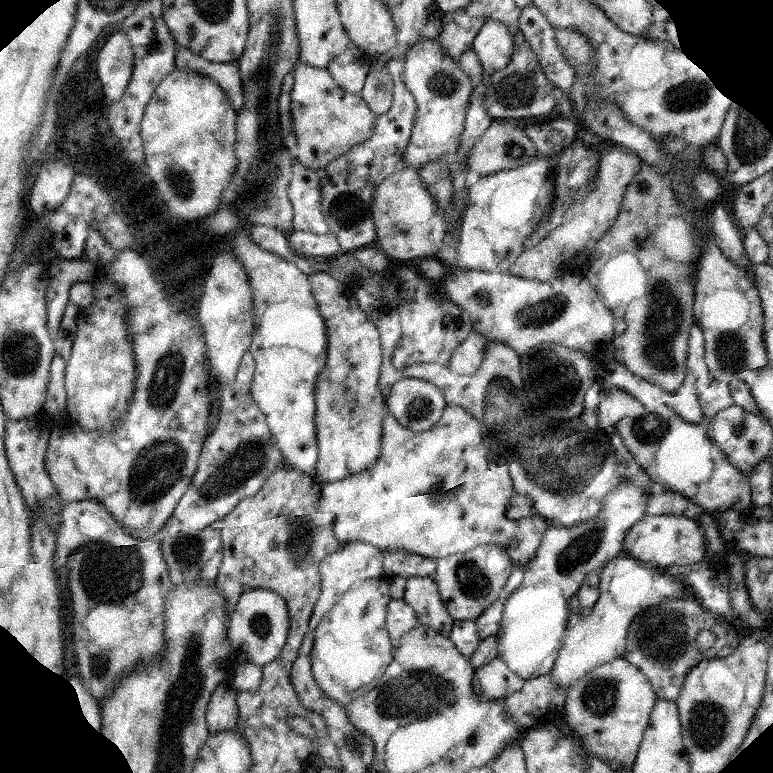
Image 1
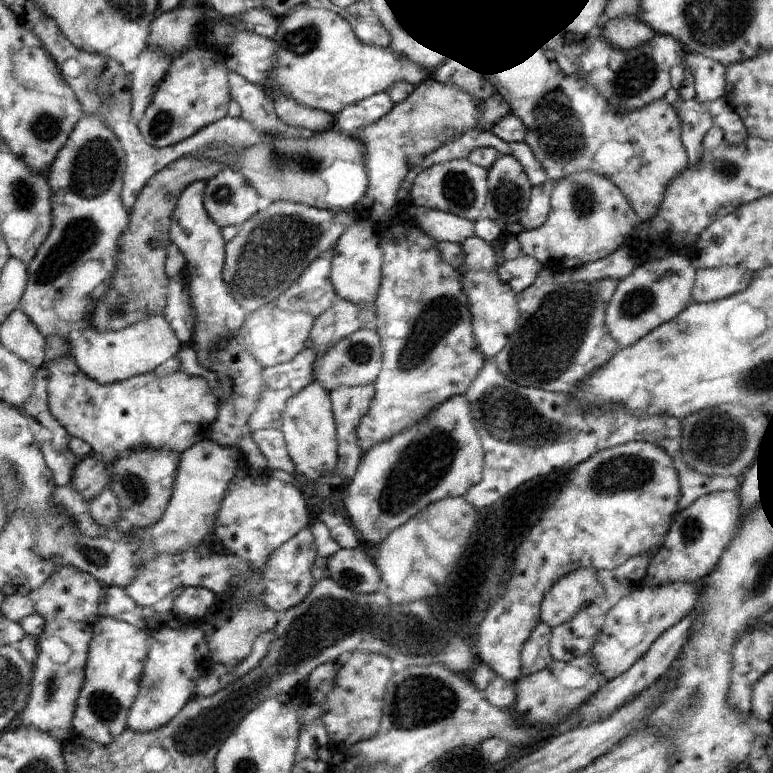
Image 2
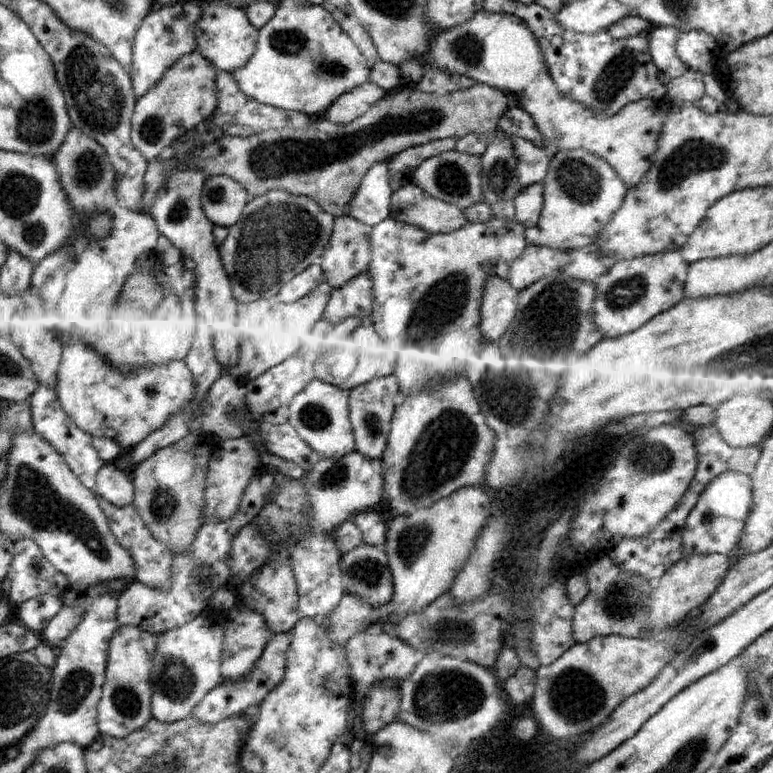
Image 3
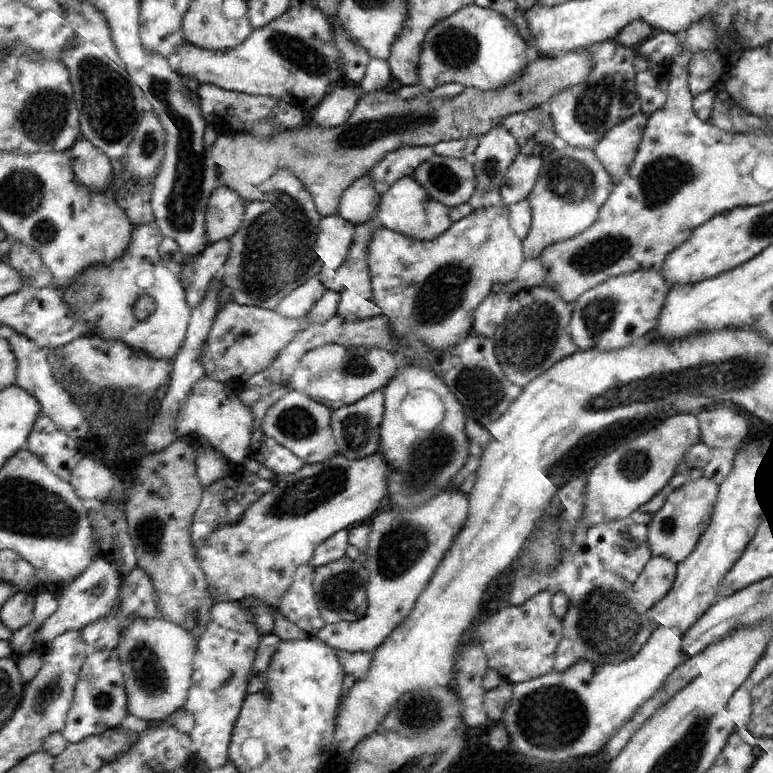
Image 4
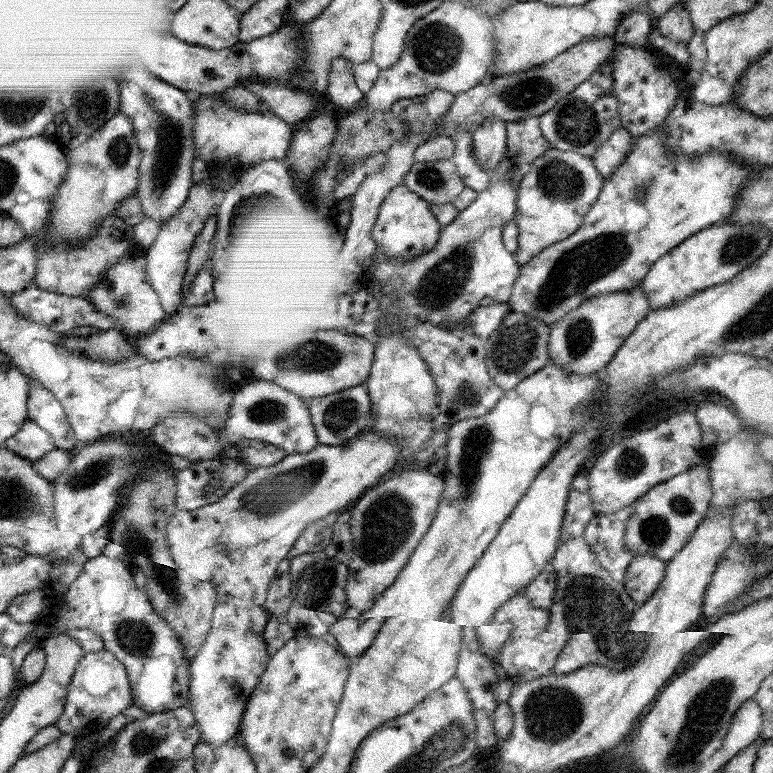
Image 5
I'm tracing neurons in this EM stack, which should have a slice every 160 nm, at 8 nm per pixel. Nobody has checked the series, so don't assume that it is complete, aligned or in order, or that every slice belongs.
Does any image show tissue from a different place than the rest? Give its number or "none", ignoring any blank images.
none

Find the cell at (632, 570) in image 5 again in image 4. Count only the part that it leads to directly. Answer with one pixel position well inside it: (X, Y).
(655, 580)

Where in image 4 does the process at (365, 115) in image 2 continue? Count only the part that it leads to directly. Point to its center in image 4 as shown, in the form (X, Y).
(336, 109)

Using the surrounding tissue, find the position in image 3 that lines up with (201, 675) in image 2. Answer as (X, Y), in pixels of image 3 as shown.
(227, 674)

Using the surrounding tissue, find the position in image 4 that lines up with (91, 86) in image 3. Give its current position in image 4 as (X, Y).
(104, 91)

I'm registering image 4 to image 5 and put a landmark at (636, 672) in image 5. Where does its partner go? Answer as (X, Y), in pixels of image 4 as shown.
(631, 677)

